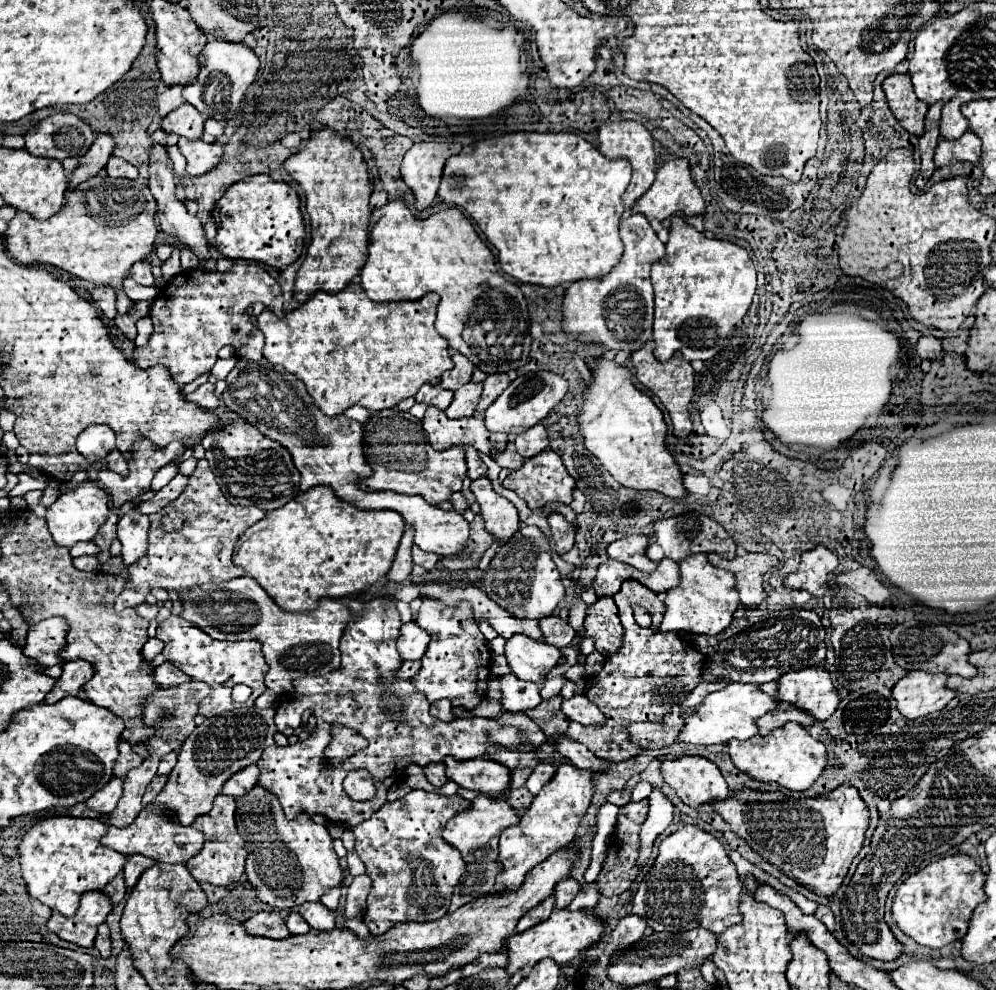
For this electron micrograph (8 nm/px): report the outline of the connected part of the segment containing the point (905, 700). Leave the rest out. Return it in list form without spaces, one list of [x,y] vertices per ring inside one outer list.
[[[908,672],[892,688],[898,712],[908,720],[916,720],[942,710],[958,694],[946,688],[946,678],[946,674]]]

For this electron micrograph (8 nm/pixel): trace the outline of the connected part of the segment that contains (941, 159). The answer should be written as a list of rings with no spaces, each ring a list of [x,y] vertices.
[[[970,130],[964,132],[958,140],[940,140],[936,154],[934,154],[934,162],[936,168],[954,164],[954,162],[972,162],[976,164],[980,160],[980,142],[978,136],[974,136]]]

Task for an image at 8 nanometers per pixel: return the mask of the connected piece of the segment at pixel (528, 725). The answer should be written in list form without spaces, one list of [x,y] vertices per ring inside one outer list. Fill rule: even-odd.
[[[502,714],[500,718],[496,718],[498,722],[502,724],[508,724],[508,726],[518,726],[522,730],[522,736],[534,744],[536,748],[542,746],[546,742],[546,736],[542,734],[542,730],[536,726],[534,720],[530,720],[526,714]]]

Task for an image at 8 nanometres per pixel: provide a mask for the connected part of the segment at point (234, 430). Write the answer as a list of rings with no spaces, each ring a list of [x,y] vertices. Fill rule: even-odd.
[[[232,422],[222,430],[208,434],[202,440],[206,450],[206,460],[216,476],[222,494],[240,506],[258,506],[266,512],[284,506],[294,496],[300,494],[298,480],[300,474],[292,462],[290,452],[278,442],[262,436],[256,426]]]

